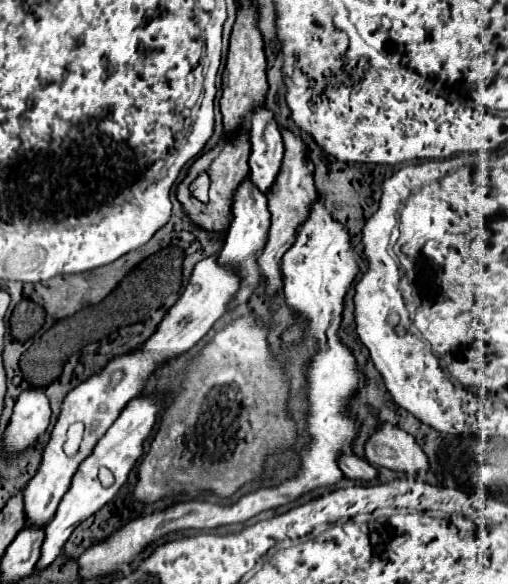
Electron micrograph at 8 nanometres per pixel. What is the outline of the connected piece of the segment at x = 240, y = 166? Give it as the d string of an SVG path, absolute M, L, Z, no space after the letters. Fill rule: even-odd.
M241 132L241 136L237 136L237 144L225 144L225 138L219 140L217 148L213 148L211 152L203 154L201 158L197 158L185 180L177 186L177 200L183 206L183 212L189 216L189 220L199 226L201 230L207 232L217 232L219 236L225 236L229 222L231 222L231 206L233 206L233 194L235 190L241 186L241 182L247 178L249 174L249 136L245 132ZM207 170L211 176L211 188L209 188L209 204L201 204L195 198L191 198L189 194L189 184L197 178L199 172Z

